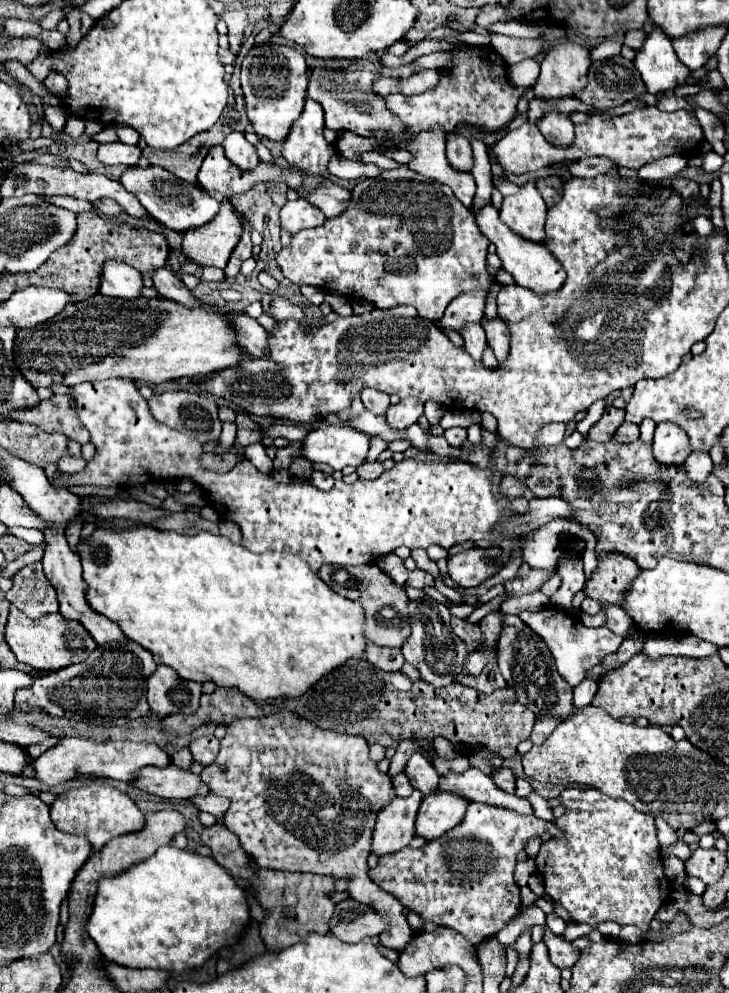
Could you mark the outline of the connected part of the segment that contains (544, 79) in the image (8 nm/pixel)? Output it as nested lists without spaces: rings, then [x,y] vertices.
[[[574,42],[554,46],[542,60],[534,94],[540,100],[574,98],[588,84],[590,52]]]

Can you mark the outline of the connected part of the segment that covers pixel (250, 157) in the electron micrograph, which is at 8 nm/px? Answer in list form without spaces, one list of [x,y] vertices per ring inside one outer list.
[[[232,132],[226,140],[224,140],[224,152],[226,158],[230,158],[230,162],[240,170],[240,172],[252,172],[258,166],[258,156],[256,150],[250,142],[246,142],[242,132]]]

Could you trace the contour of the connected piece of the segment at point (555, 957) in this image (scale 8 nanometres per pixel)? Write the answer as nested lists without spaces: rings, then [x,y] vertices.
[[[552,930],[544,932],[544,942],[550,950],[550,960],[558,966],[558,968],[572,968],[578,958],[580,958],[580,950],[572,946],[572,942],[564,940],[562,936],[556,936]]]

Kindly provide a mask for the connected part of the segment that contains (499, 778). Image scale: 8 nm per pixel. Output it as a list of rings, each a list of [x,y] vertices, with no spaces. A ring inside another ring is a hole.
[[[500,768],[498,772],[492,774],[492,780],[504,792],[514,792],[514,788],[516,788],[516,776],[512,774],[510,768]]]

